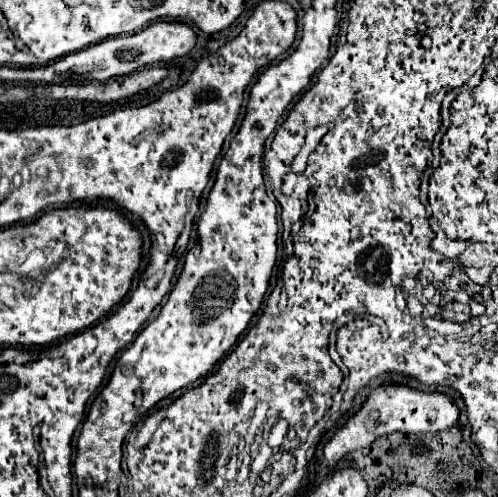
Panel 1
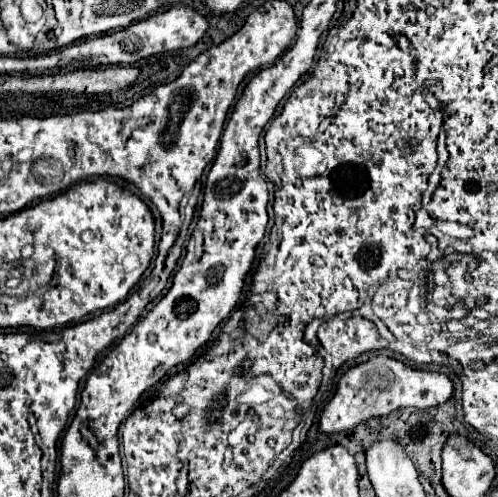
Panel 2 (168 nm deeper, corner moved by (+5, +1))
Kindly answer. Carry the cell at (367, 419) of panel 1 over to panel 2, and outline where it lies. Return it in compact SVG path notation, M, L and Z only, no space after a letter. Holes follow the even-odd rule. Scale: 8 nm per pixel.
M374 356L368 362L350 368L338 382L338 392L326 404L320 418L320 432L330 436L346 432L364 420L382 418L398 408L434 408L442 406L452 398L452 382L446 374L430 370L414 370L400 360L388 356Z

